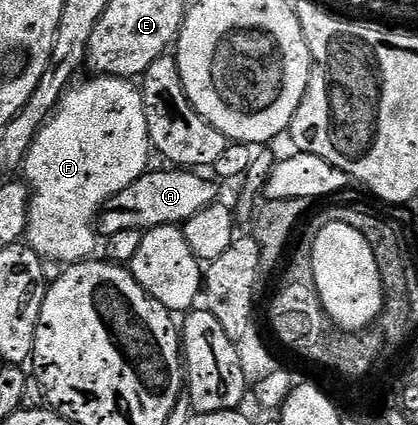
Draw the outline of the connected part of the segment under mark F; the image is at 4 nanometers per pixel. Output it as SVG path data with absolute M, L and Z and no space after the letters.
M96 75L95 80L68 91L47 123L40 128L27 152L21 169L29 185L26 243L38 252L44 261L60 260L60 265L78 264L96 255L95 247L101 241L96 224L100 212L117 194L148 171L153 157L151 131L143 104L144 93L134 88L130 79Z

